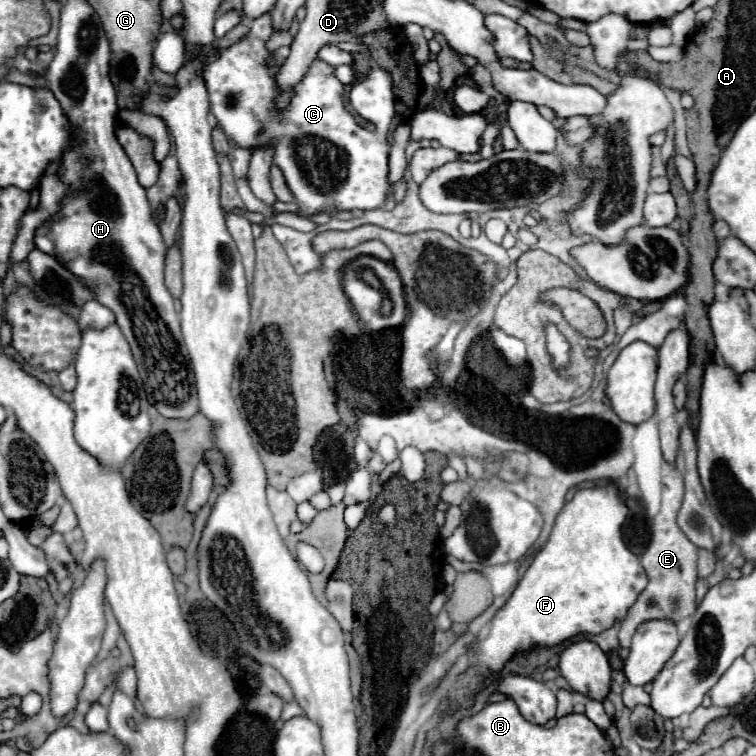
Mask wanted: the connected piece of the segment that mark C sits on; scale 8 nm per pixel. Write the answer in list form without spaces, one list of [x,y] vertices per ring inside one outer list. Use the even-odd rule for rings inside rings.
[[[264,13],[262,17],[252,21],[250,33],[224,49],[218,57],[218,61],[212,61],[204,65],[202,77],[206,81],[208,97],[210,97],[210,113],[214,113],[218,125],[222,127],[224,135],[238,143],[238,147],[246,149],[260,149],[260,147],[272,147],[274,149],[274,165],[280,167],[288,189],[292,191],[298,211],[304,217],[316,215],[316,213],[330,213],[330,211],[370,211],[380,209],[386,203],[386,195],[390,191],[388,183],[388,131],[395,115],[395,97],[392,93],[392,79],[382,69],[372,69],[368,75],[358,79],[350,91],[350,107],[356,111],[362,119],[370,121],[375,131],[368,131],[362,125],[356,123],[354,115],[346,111],[342,101],[342,83],[334,75],[334,65],[324,63],[322,59],[314,59],[302,77],[302,81],[292,89],[292,99],[286,107],[276,107],[276,97],[280,95],[276,75],[280,71],[280,65],[270,59],[270,51],[266,49],[266,41],[274,33],[270,13]]]

